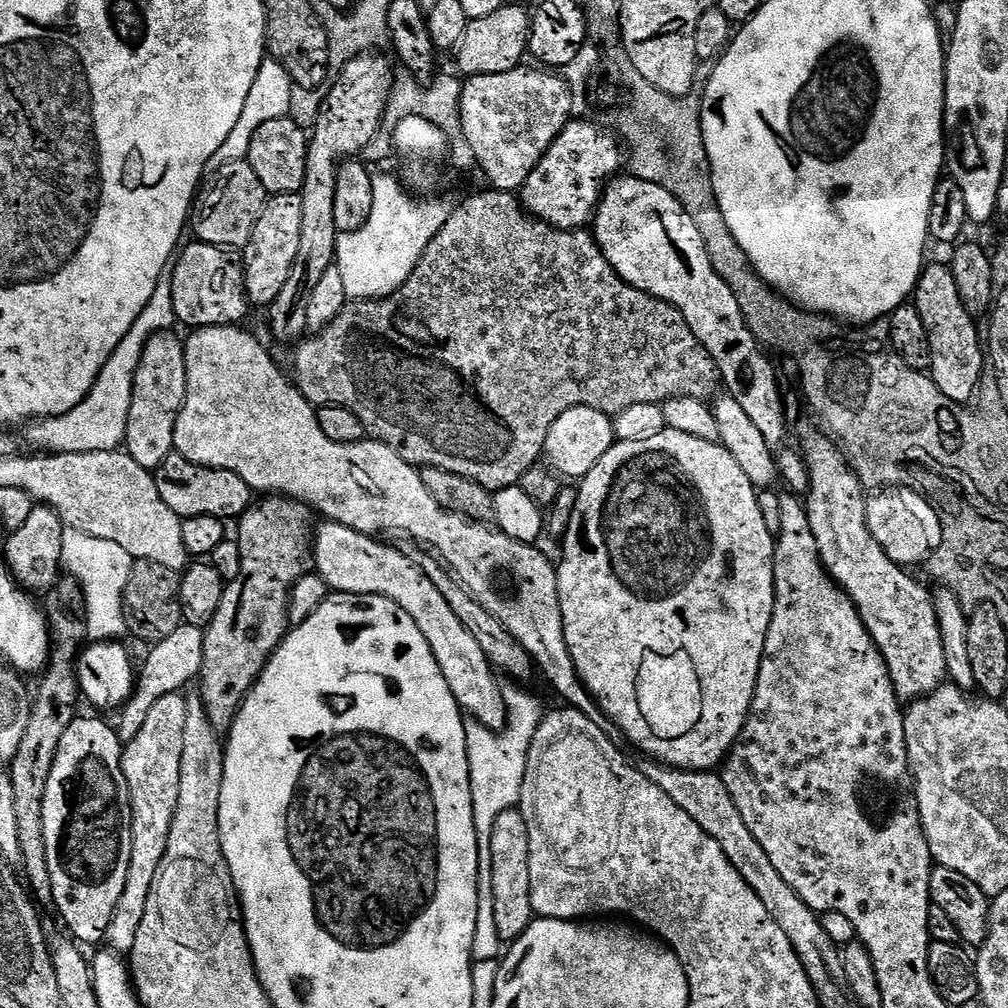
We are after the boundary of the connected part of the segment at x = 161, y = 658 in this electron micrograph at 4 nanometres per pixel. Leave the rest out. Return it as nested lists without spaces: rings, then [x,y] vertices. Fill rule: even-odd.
[[[182,622],[173,634],[160,640],[148,651],[150,652],[143,666],[140,666],[132,696],[122,706],[119,713],[120,720],[116,722],[119,740],[123,745],[133,741],[135,735],[142,730],[151,707],[158,702],[159,698],[165,697],[166,694],[183,691],[183,687],[188,682],[193,683],[199,677],[204,653],[203,629]]]

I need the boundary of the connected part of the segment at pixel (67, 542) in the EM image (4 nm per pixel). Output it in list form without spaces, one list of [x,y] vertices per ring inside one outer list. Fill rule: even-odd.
[[[65,527],[62,534],[62,568],[67,575],[80,583],[84,591],[88,611],[88,634],[93,641],[116,642],[121,639],[120,635],[128,632],[128,624],[124,621],[124,591],[133,563],[133,556],[122,550],[118,542],[110,542],[106,538],[94,538],[90,534],[82,534],[82,530]]]

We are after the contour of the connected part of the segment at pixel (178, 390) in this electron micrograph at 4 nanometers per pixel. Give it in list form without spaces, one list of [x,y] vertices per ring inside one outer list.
[[[175,331],[155,332],[146,342],[146,350],[142,350],[142,362],[138,366],[138,374],[134,374],[134,394],[130,406],[130,418],[126,426],[126,451],[138,466],[154,470],[175,449],[174,430],[176,419],[186,398],[186,358],[184,357],[184,340],[175,336]]]

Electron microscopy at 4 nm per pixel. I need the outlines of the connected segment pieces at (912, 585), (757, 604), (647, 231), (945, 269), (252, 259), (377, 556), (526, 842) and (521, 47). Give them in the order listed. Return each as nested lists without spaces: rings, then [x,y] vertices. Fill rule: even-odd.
[[[820,432],[806,433],[804,448],[802,447],[802,455],[810,474],[806,507],[814,542],[818,542],[820,563],[824,565],[832,581],[848,595],[850,602],[858,610],[870,638],[878,646],[886,662],[897,696],[904,702],[919,700],[921,696],[929,696],[933,690],[945,683],[948,675],[942,631],[939,630],[933,593],[908,573],[911,571],[894,563],[886,554],[886,550],[882,550],[882,546],[878,546],[874,534],[870,534],[866,518],[868,500],[866,495],[864,496],[863,486],[860,485],[862,477],[859,471],[850,463],[845,449],[831,435]]]
[[[665,427],[662,434],[654,434],[654,438],[642,438],[638,442],[626,442],[621,440],[613,444],[612,449],[602,458],[598,458],[598,466],[590,470],[578,484],[576,493],[576,505],[574,514],[570,518],[568,528],[564,531],[562,543],[564,543],[564,553],[556,564],[556,581],[558,582],[558,598],[560,599],[560,609],[562,610],[562,626],[564,627],[564,637],[566,646],[570,650],[570,658],[580,675],[580,681],[584,683],[584,688],[596,700],[596,705],[604,713],[609,721],[620,727],[620,732],[649,760],[656,760],[660,764],[666,764],[670,768],[681,768],[691,772],[706,772],[723,765],[727,755],[736,745],[736,740],[740,737],[740,731],[748,721],[748,711],[752,708],[752,700],[756,697],[756,683],[758,682],[758,670],[762,662],[764,653],[764,643],[766,634],[770,630],[770,618],[774,614],[774,554],[776,553],[776,537],[766,530],[766,521],[762,519],[762,510],[758,510],[758,498],[756,497],[758,489],[746,478],[746,473],[742,471],[742,466],[734,462],[734,454],[726,450],[723,444],[714,441],[704,441],[702,438],[696,438],[691,434],[684,434],[680,430],[674,430]]]
[[[631,174],[625,176],[615,177],[605,187],[601,193],[600,205],[593,217],[592,233],[603,256],[628,285],[652,297],[658,297],[679,310],[687,320],[687,326],[698,338],[698,342],[706,347],[706,352],[714,359],[714,364],[719,370],[721,385],[727,395],[732,396],[738,402],[738,406],[749,415],[750,422],[753,422],[761,432],[766,444],[773,450],[779,449],[785,443],[786,418],[778,394],[778,382],[774,378],[774,368],[759,340],[746,326],[744,315],[739,309],[738,298],[714,270],[698,226],[695,226],[694,220],[686,213],[681,203],[664,187],[643,182]]]
[[[929,263],[920,274],[914,293],[914,306],[922,314],[926,335],[930,338],[932,367],[930,375],[946,398],[967,405],[980,387],[980,376],[986,371],[986,348],[982,343],[982,332],[976,329],[977,321],[962,306],[958,298],[958,285],[947,263]]]
[[[294,192],[272,196],[264,207],[262,218],[258,218],[258,226],[254,226],[254,234],[250,234],[250,242],[242,249],[249,305],[256,307],[257,304],[264,310],[272,305],[278,294],[282,294],[282,286],[286,286],[286,278],[290,278],[294,258],[298,258],[298,238],[301,234],[302,198]]]
[[[324,522],[314,532],[316,575],[327,582],[333,593],[385,596],[402,606],[402,610],[406,610],[406,614],[414,618],[418,630],[422,630],[422,638],[426,638],[442,670],[442,678],[446,678],[446,686],[450,686],[461,709],[486,729],[503,729],[508,722],[508,707],[504,701],[502,684],[496,681],[497,673],[478,646],[477,639],[458,620],[441,591],[434,586],[434,582],[427,577],[416,560],[412,561],[398,549],[391,548],[388,544],[379,544],[376,540],[379,539],[375,535],[355,532],[341,524]]]
[[[519,807],[508,810],[508,816],[500,815],[500,824],[494,824],[494,834],[490,834],[490,886],[494,889],[494,926],[498,930],[501,941],[517,940],[532,925],[534,913],[530,902],[530,838],[526,834],[526,818],[522,818]]]
[[[505,2],[494,14],[486,14],[486,18],[469,20],[466,34],[455,49],[456,64],[460,67],[459,75],[485,76],[486,74],[506,74],[510,70],[521,67],[523,56],[528,52],[528,22],[530,12],[527,7],[519,8],[512,2]]]

